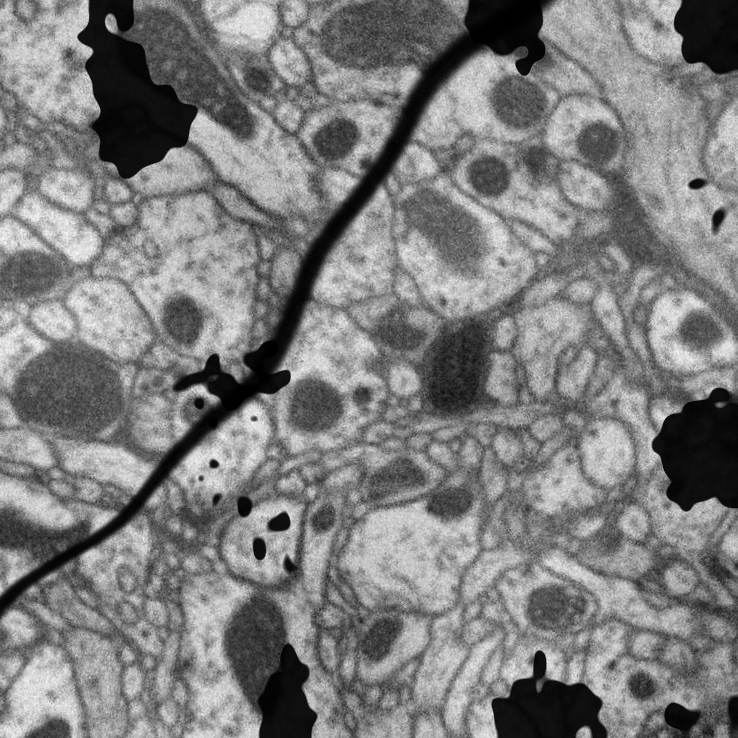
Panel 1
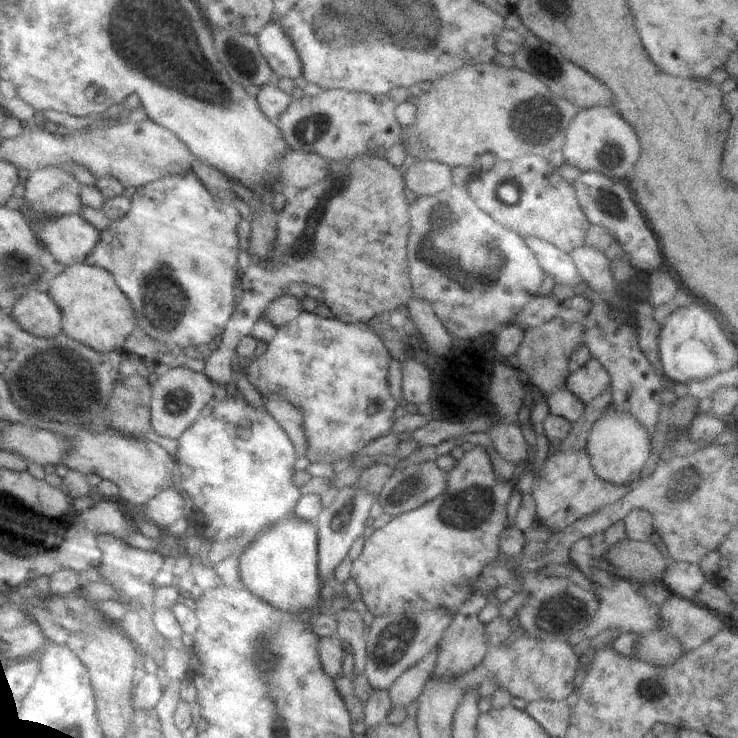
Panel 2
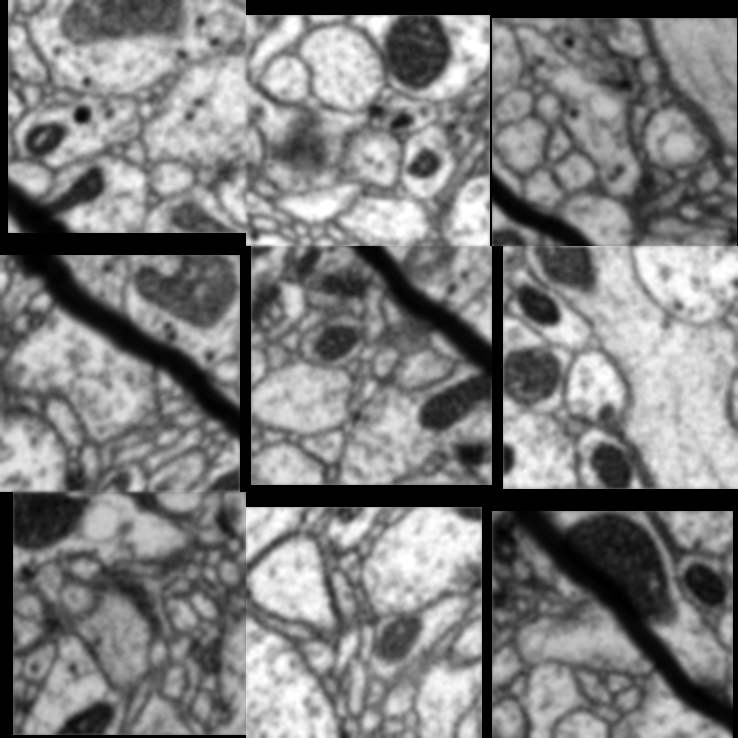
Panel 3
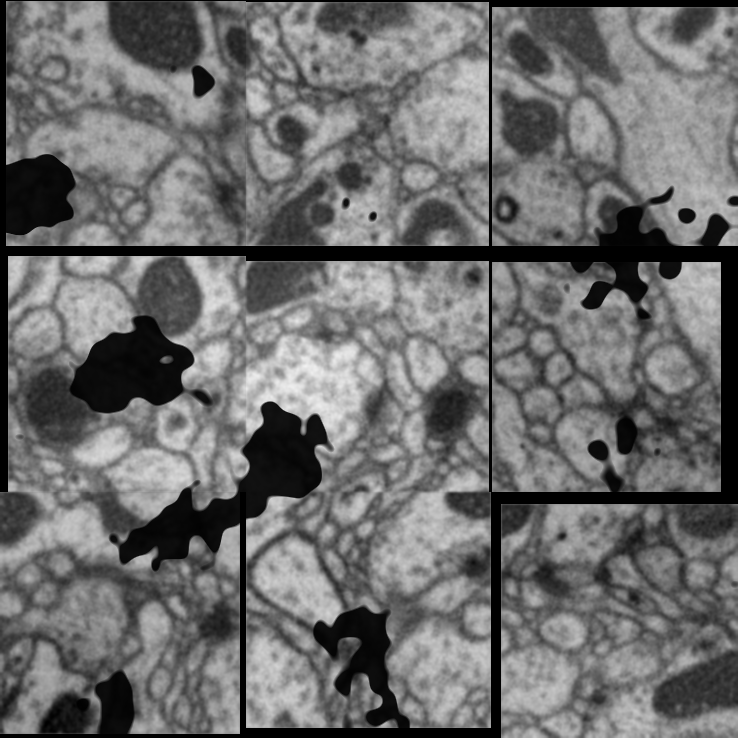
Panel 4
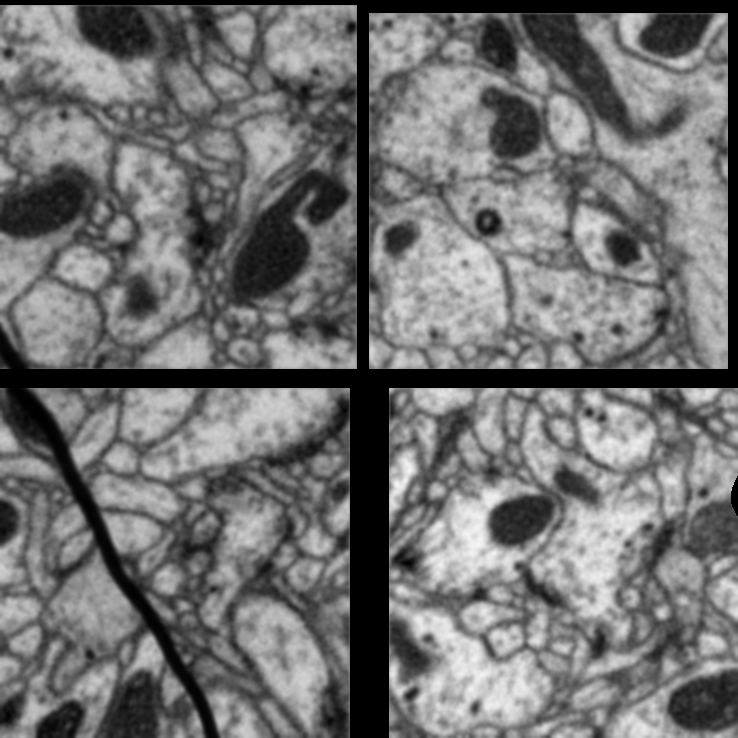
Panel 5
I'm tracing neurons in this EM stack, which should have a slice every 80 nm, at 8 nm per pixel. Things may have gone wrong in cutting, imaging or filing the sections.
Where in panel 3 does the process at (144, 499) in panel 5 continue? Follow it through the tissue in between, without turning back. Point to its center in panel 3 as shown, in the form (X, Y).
(384, 226)

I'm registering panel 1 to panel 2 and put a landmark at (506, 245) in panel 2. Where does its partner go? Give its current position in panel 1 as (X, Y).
(493, 234)

